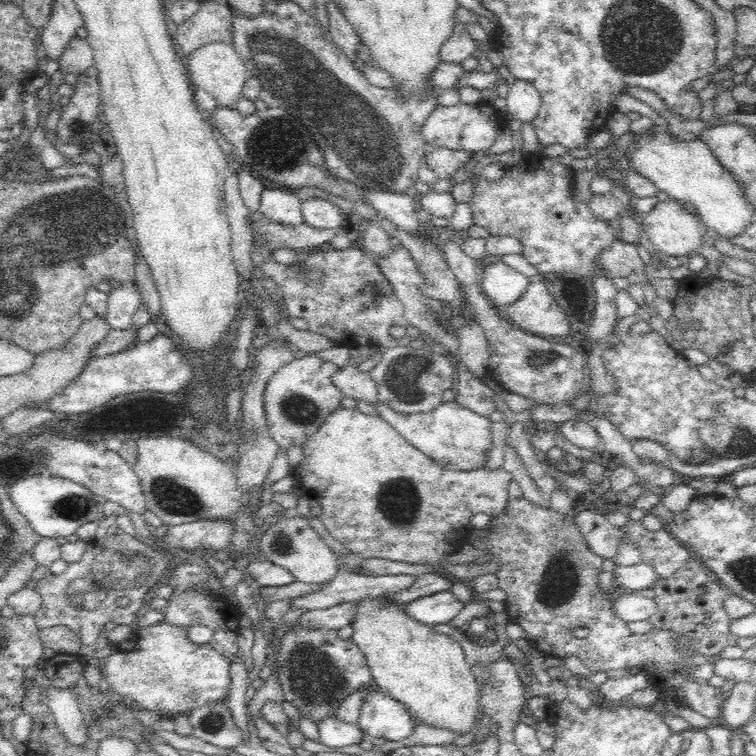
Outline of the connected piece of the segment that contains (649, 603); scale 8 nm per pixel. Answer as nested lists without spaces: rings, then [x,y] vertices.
[[[643,592],[616,595],[614,598],[613,611],[620,620],[627,624],[649,620],[656,610],[654,599],[648,598]]]

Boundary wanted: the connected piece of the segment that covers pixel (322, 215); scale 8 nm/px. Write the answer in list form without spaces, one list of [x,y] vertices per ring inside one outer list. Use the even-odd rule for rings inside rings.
[[[311,196],[301,204],[302,219],[312,228],[344,228],[348,218],[344,211],[331,201]]]

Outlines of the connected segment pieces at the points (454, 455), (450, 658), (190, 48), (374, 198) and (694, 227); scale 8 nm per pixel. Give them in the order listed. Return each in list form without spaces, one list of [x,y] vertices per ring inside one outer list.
[[[455,401],[440,404],[428,413],[398,413],[382,402],[376,402],[374,408],[378,417],[388,422],[402,438],[430,459],[456,471],[485,469],[488,454],[493,448],[493,426],[496,425],[489,418],[472,413]]]
[[[384,594],[355,604],[350,639],[371,668],[372,686],[404,705],[415,725],[428,724],[468,734],[478,718],[479,691],[462,646],[452,636],[433,631],[433,625],[410,618],[403,604],[391,602],[392,599]]]
[[[228,2],[202,4],[196,14],[173,29],[172,40],[187,56],[208,43],[225,42],[233,46],[231,14]]]
[[[363,189],[363,202],[370,204],[377,213],[398,226],[411,233],[422,234],[418,231],[421,226],[414,210],[414,200],[406,193],[374,191]]]
[[[658,201],[651,212],[642,219],[642,231],[647,234],[650,242],[655,247],[656,254],[666,256],[676,256],[676,258],[692,255],[693,252],[702,248],[702,242],[705,239],[706,228],[694,214],[693,210],[675,201]]]

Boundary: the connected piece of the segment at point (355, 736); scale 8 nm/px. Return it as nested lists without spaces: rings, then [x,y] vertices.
[[[335,716],[324,717],[324,720],[317,723],[317,727],[319,742],[330,748],[352,746],[352,744],[359,744],[362,740],[363,732],[357,723],[348,724],[338,720]]]

